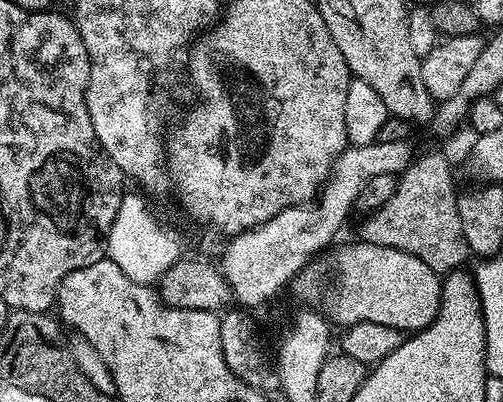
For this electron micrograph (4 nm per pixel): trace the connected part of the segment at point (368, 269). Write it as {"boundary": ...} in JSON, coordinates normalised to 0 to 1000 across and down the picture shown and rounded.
{"boundary":[[[706,604],[680,609],[660,647],[660,716],[646,721],[640,759],[650,794],[674,811],[759,801],[805,831],[825,831],[855,811],[875,769],[877,689],[839,642],[807,622]]]}

